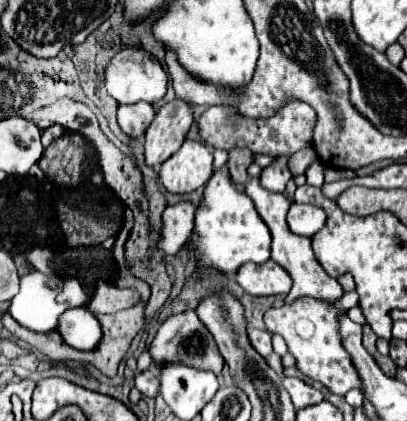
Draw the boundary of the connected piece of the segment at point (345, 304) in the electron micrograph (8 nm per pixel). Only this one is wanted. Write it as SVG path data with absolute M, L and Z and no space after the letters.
M345 292L335 302L325 302L317 298L301 296L291 304L283 304L279 308L269 308L265 312L265 326L271 334L283 336L287 342L289 352L295 358L295 366L301 374L309 376L311 380L321 382L329 392L337 396L345 396L351 388L361 390L361 378L353 366L349 352L343 348L341 334L339 334L339 314L349 312L357 306L357 292Z

